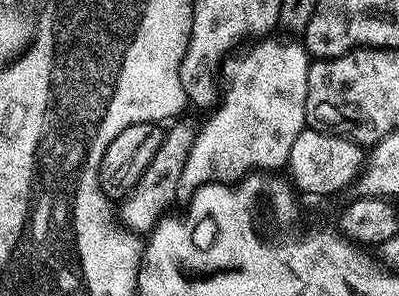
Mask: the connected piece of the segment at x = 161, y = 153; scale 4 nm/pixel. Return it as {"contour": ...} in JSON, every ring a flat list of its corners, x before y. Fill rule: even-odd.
{"contour":[[184,120,173,121,167,127,162,148,158,148,154,160,150,160,150,168,142,172,138,184,127,195,128,203,125,204,123,210,122,208,120,210,123,225,137,232,148,232,171,211,168,209,171,208,172,201,180,194,182,168,186,168,186,160,195,140,193,128,188,127]]}

